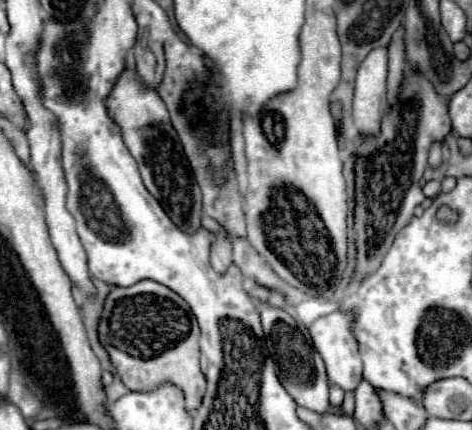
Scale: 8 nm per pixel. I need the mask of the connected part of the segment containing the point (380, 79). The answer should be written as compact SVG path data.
M376 48L358 68L354 92L354 124L362 134L378 134L380 118L386 112L388 48Z

